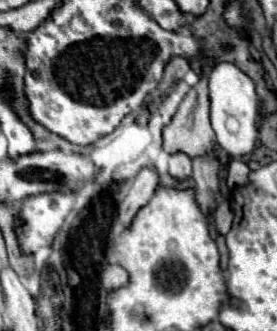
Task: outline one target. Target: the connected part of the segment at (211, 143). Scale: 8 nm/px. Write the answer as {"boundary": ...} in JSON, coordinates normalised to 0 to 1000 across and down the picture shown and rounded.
{"boundary":[[[755,205],[733,211],[726,242],[675,278],[675,290],[661,296],[661,308],[639,326],[639,344],[625,350],[617,375],[596,381],[588,393],[588,453],[603,465],[639,465],[639,453],[653,453],[661,465],[682,465],[682,477],[711,477],[711,465],[755,465],[755,453],[783,453],[783,477],[798,477],[798,514],[812,508],[812,495],[827,495],[841,477],[827,477],[827,465],[812,465],[769,405],[762,369],[755,369],[755,272],[747,272],[747,230],[755,230]]]}

